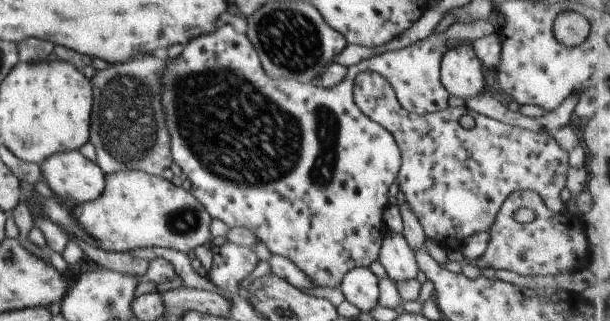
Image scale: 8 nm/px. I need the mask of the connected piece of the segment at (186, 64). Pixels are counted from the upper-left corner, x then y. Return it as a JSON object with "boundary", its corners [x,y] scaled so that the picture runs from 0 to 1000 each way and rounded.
{"boundary":[[[779,62],[770,72],[741,72],[723,103],[702,106],[695,121],[680,128],[677,137],[657,146],[651,156],[628,162],[587,196],[569,209],[561,252],[543,274],[528,268],[515,271],[508,259],[487,252],[457,252],[441,243],[428,212],[421,165],[410,140],[407,118],[398,106],[385,103],[374,78],[357,84],[344,109],[325,115],[302,140],[302,159],[284,190],[272,184],[269,168],[270,209],[264,240],[266,283],[262,290],[264,324],[267,327],[272,402],[279,430],[280,502],[289,508],[302,539],[303,558],[311,570],[311,601],[325,632],[339,657],[346,682],[361,682],[364,695],[379,707],[400,707],[416,726],[441,782],[443,791],[472,804],[507,875],[521,894],[554,894],[561,860],[580,835],[603,835],[603,826],[620,801],[621,757],[633,720],[626,660],[636,632],[636,579],[648,567],[656,514],[656,480],[646,427],[605,364],[600,364],[579,318],[579,246],[585,227],[608,221],[621,227],[643,274],[643,283],[659,340],[679,355],[703,355],[721,346],[733,330],[736,290],[725,271],[720,252],[720,184],[734,153],[728,143],[731,121],[777,125],[780,118],[800,118],[810,109],[810,90],[802,62]]]}

